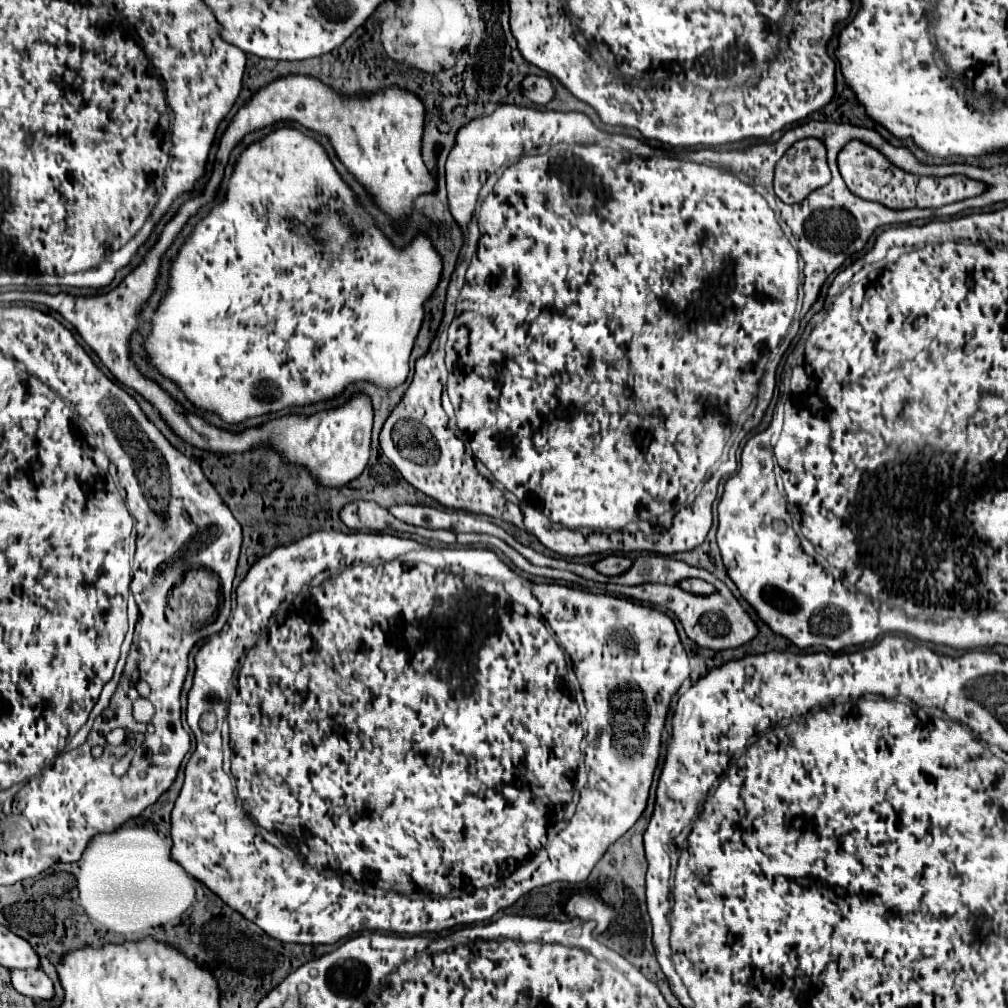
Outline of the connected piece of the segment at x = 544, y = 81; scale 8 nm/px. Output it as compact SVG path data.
M528 75L522 81L522 95L528 97L532 103L544 105L554 97L554 87L548 77L538 77L538 75Z

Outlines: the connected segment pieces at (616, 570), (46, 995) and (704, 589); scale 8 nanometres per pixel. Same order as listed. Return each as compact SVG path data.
M608 555L600 561L594 563L594 569L602 575L620 575L624 573L628 567L632 565L632 559L628 557L622 557L622 555Z
M12 969L10 977L14 989L34 1001L50 999L54 995L54 985L42 969Z
M684 579L680 581L680 587L688 593L698 593L698 595L706 595L706 593L712 593L712 585L702 581L702 579Z

